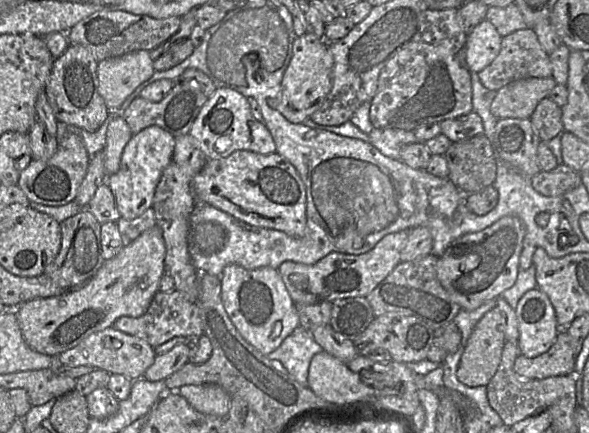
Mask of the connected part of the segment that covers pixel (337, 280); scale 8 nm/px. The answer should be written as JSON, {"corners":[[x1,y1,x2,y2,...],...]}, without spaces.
{"corners":[[409,230,389,233,365,253,331,252,313,265,285,261,277,272,295,304,331,303,350,297,366,298,400,262,400,253,408,235]]}

